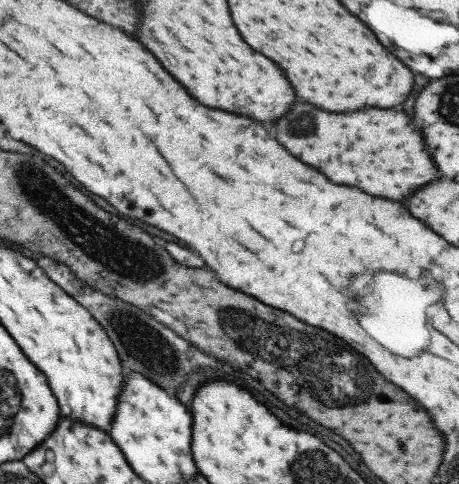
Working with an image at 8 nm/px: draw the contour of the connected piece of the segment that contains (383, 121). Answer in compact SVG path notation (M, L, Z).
M297 102L295 110L275 122L275 134L291 154L323 170L333 182L357 186L373 196L405 200L421 184L433 180L437 170L423 148L405 112L363 108L357 112L325 112L313 104Z

